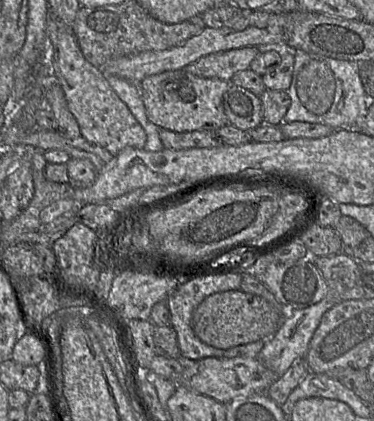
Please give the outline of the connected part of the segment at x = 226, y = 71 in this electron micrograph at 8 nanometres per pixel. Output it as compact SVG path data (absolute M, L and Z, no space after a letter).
M257 47L222 51L204 56L184 69L198 77L231 81L235 73L250 68L259 53Z

